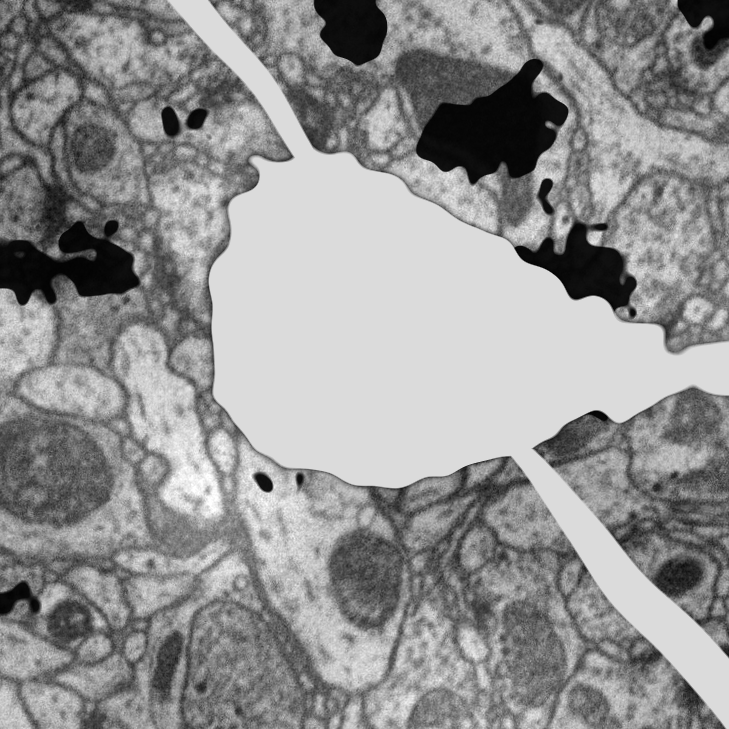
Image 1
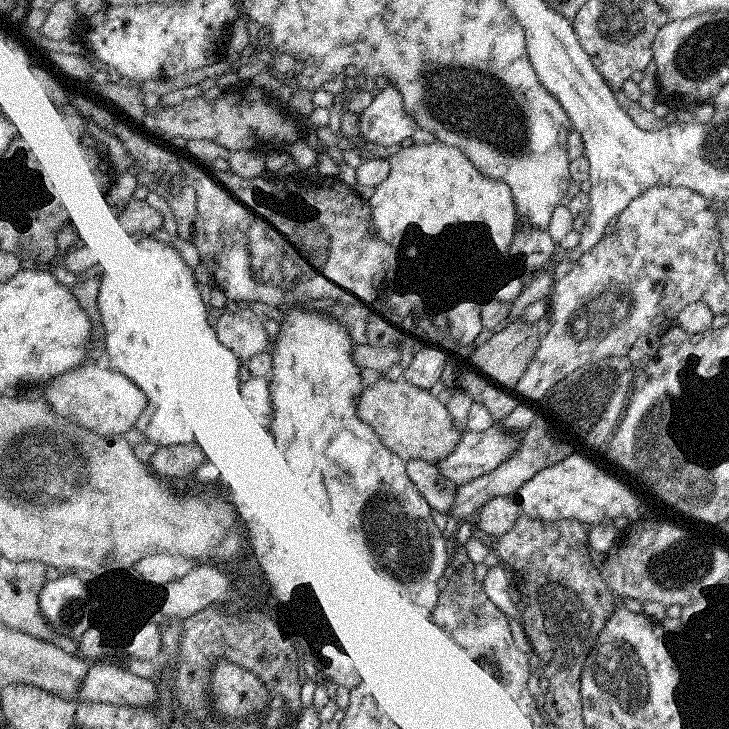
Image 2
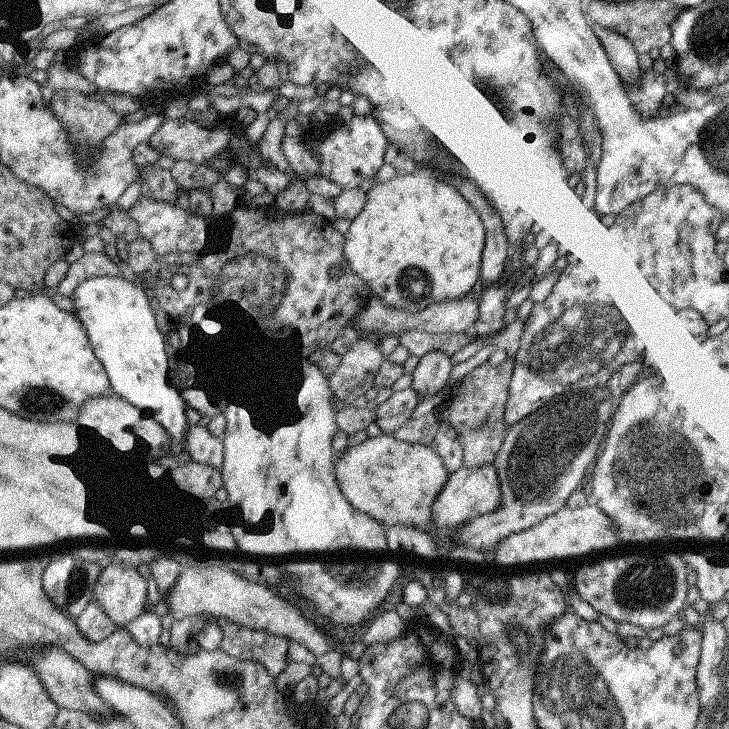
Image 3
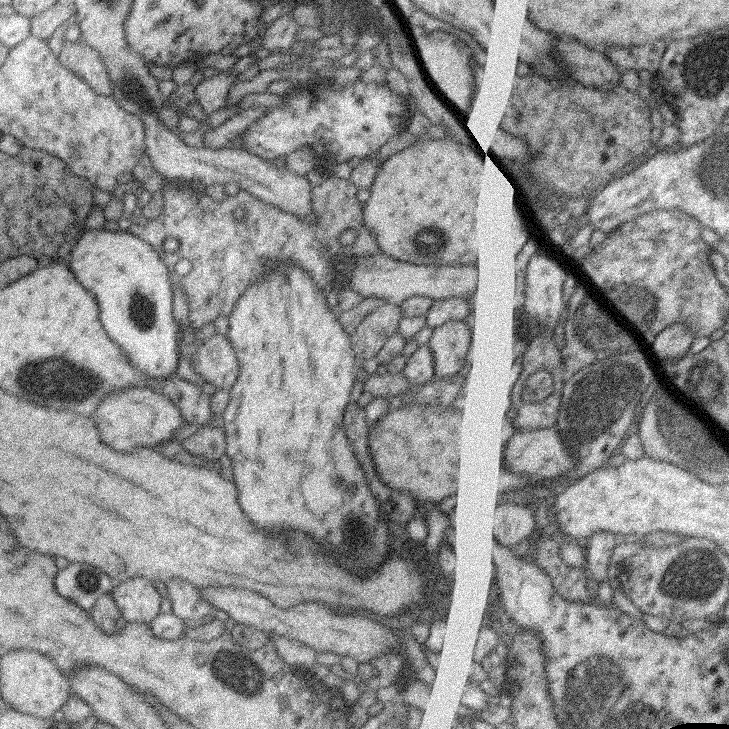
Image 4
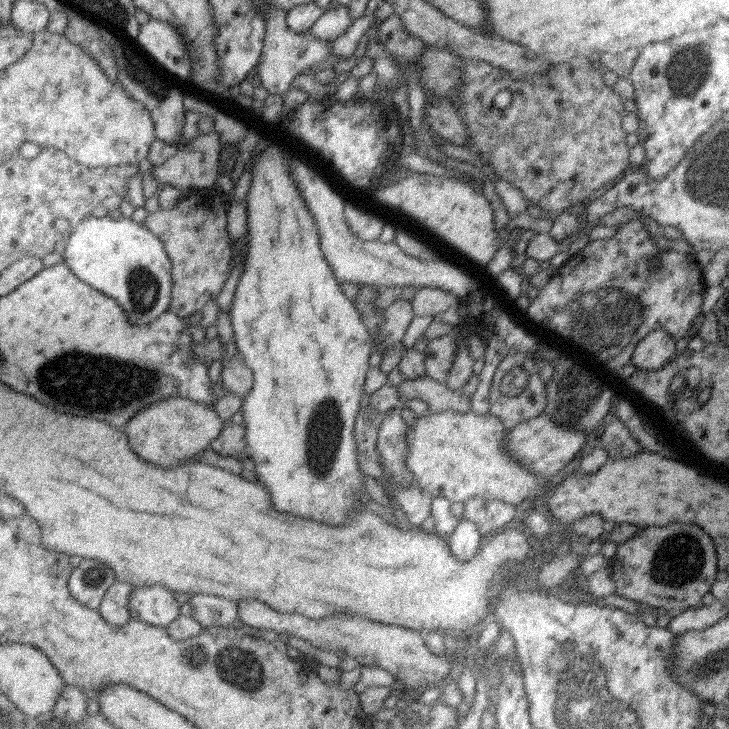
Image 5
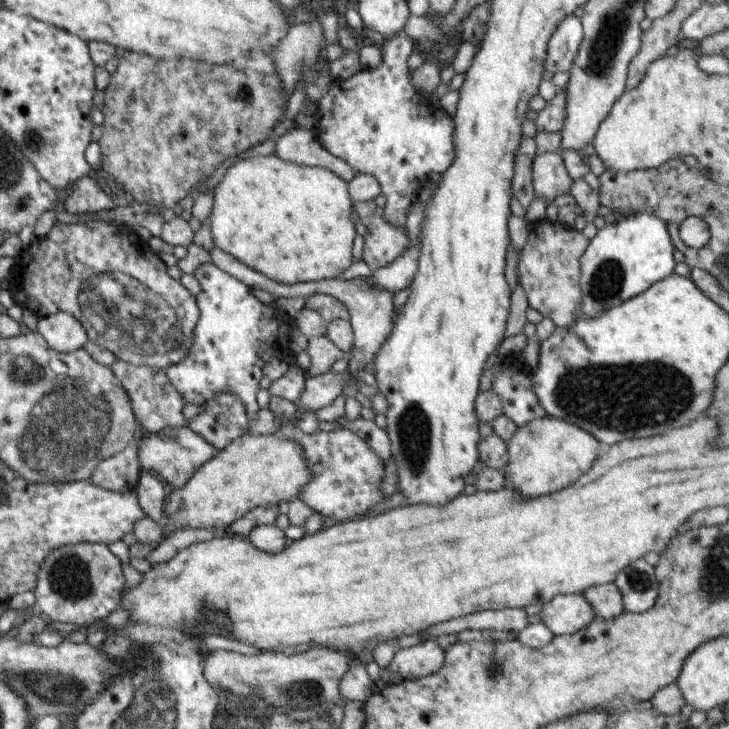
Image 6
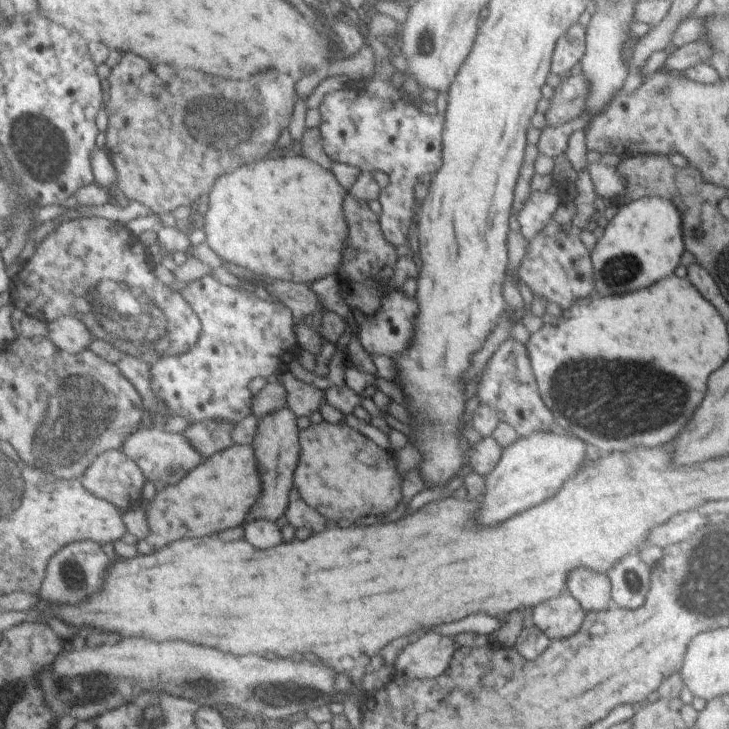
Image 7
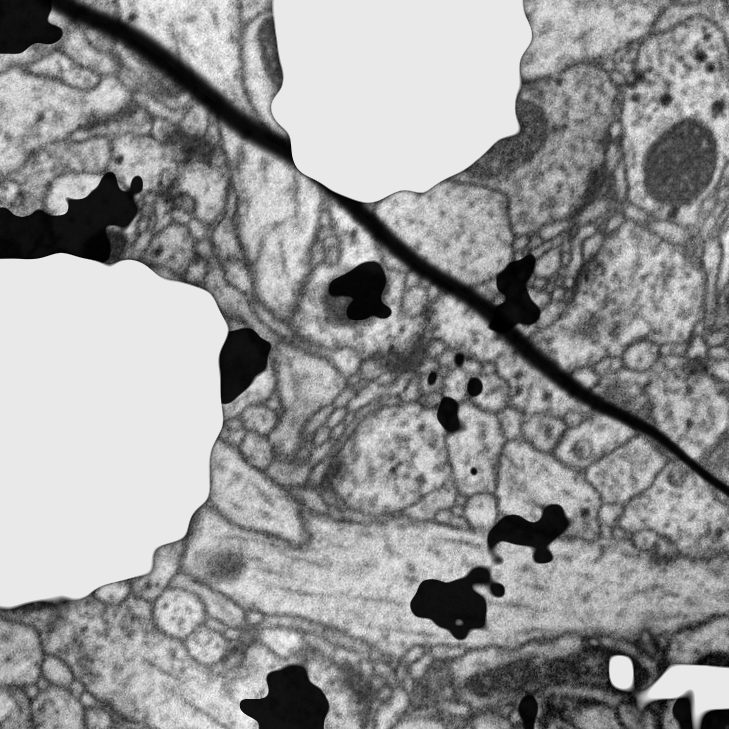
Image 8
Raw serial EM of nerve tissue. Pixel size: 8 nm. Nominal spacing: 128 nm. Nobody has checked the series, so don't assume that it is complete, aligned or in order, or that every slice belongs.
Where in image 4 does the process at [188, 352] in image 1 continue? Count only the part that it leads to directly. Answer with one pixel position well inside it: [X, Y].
[215, 360]

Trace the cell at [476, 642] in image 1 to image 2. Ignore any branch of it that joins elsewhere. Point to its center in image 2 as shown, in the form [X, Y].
[495, 585]

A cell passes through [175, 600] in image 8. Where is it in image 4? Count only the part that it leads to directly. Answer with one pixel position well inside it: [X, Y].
[140, 601]

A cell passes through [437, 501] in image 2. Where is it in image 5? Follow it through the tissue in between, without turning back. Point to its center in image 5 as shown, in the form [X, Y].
[600, 683]

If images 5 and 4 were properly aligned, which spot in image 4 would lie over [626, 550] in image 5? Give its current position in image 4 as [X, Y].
[639, 560]

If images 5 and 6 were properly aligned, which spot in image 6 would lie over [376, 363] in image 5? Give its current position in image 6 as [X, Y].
[363, 378]

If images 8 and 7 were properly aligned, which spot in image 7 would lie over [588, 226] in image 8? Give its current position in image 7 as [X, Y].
[128, 210]

